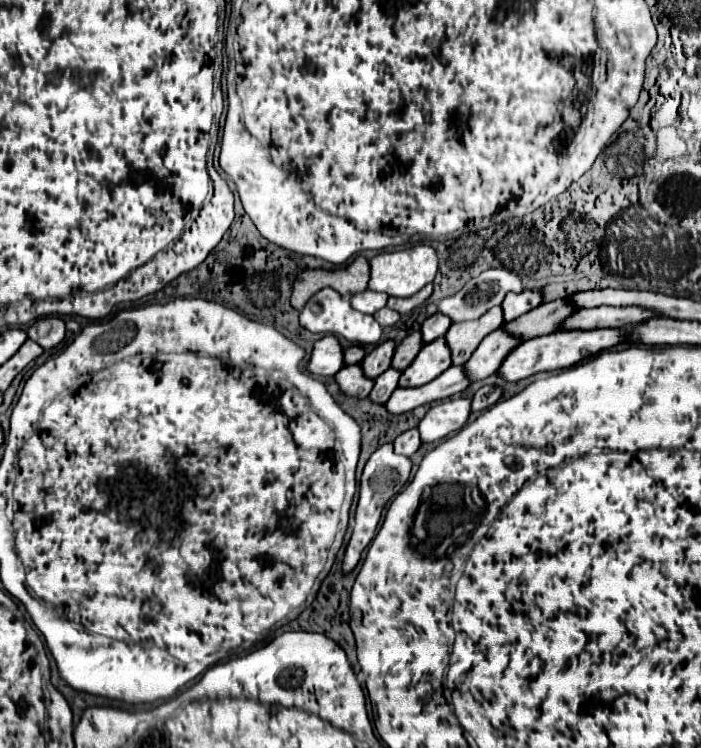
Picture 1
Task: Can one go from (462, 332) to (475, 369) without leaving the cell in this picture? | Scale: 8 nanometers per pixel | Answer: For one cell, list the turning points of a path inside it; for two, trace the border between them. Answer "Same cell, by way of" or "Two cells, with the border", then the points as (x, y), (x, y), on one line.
Two cells, with the border (463, 366), (472, 356), (476, 347), (482, 342), (482, 339), (485, 339), (491, 332), (501, 328)

